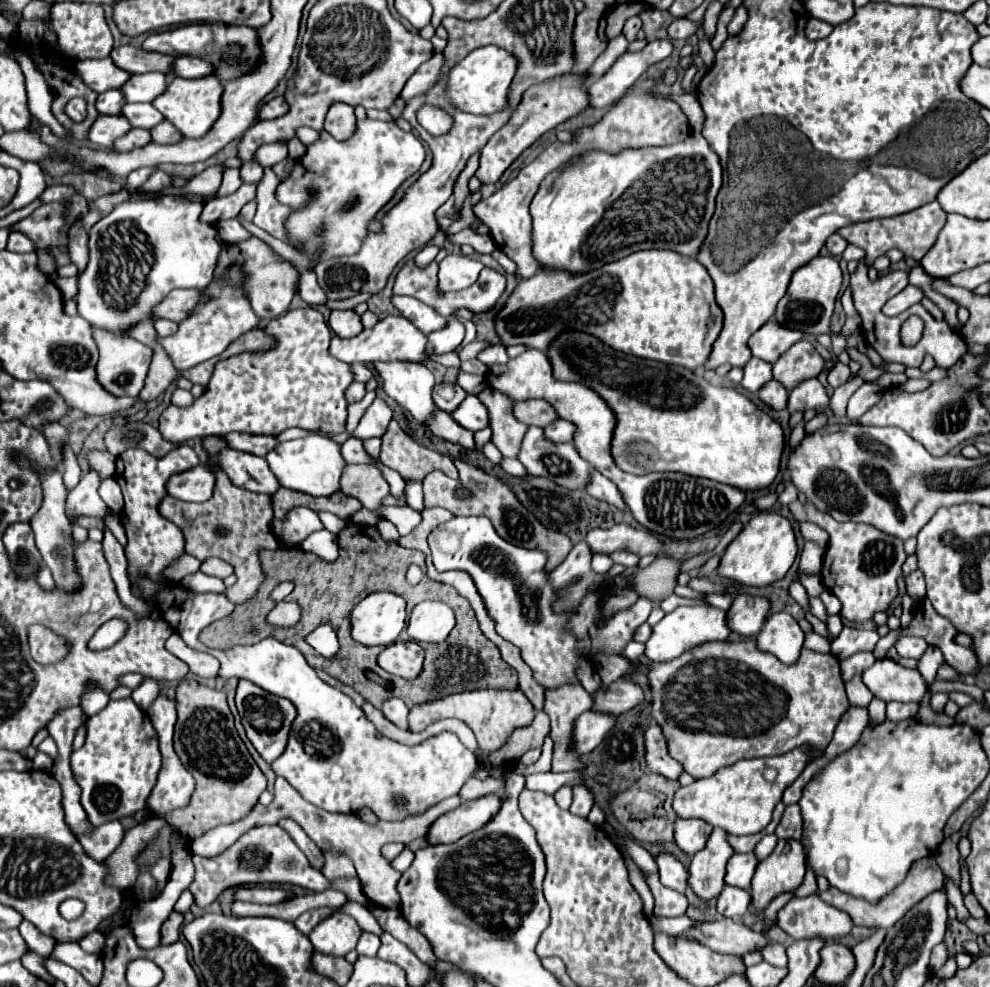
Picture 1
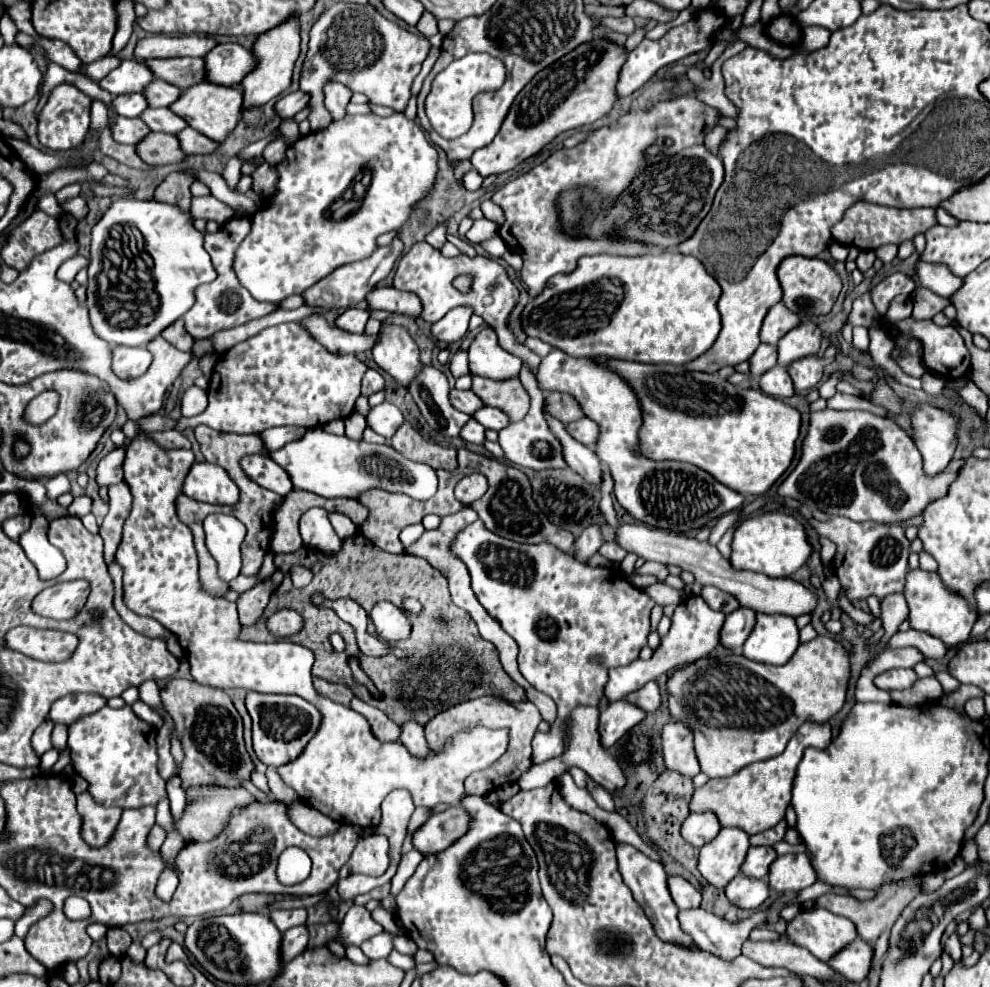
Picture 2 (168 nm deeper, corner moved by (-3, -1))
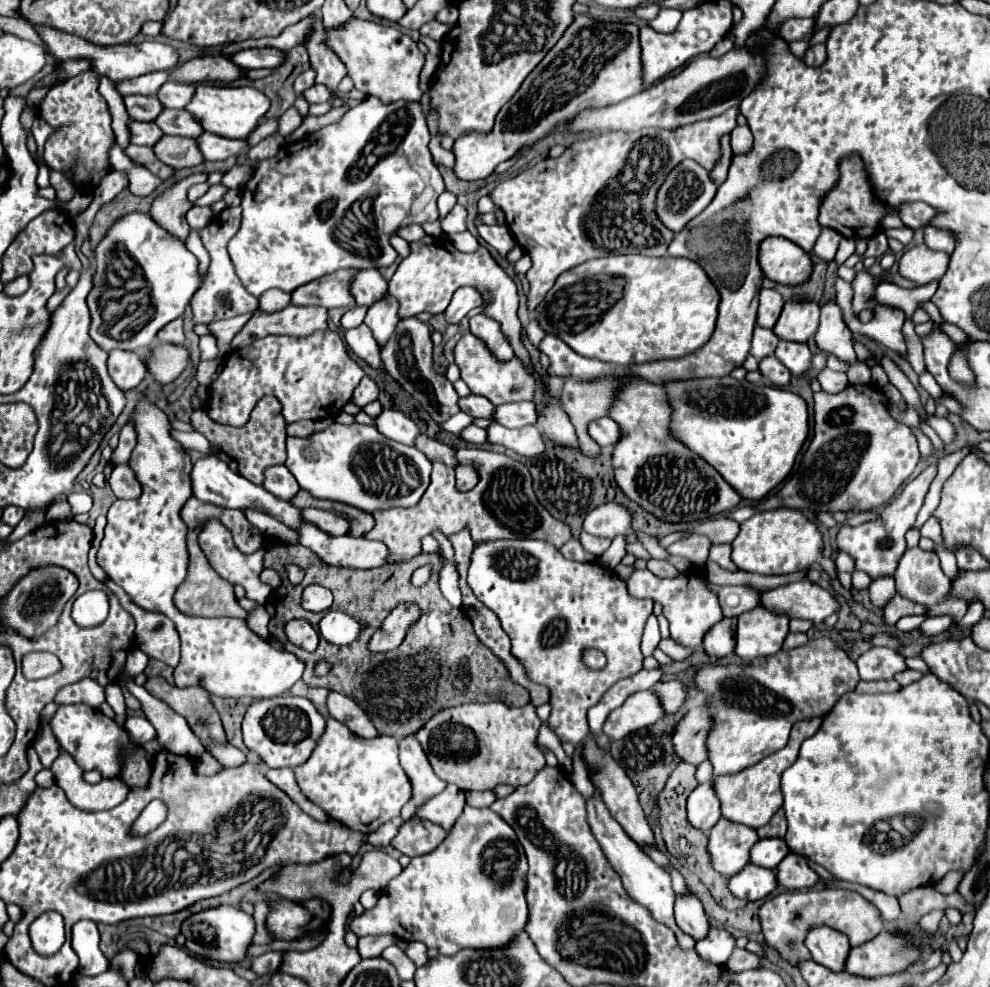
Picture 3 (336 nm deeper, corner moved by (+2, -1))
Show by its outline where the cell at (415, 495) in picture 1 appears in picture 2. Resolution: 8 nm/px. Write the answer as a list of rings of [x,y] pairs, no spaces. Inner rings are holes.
[[[321,428],[307,430],[303,438],[275,450],[271,458],[289,474],[295,488],[309,490],[323,498],[357,498],[367,488],[403,492],[415,500],[427,500],[437,492],[437,476],[431,466],[407,460],[387,444],[367,444],[365,440],[355,442]]]

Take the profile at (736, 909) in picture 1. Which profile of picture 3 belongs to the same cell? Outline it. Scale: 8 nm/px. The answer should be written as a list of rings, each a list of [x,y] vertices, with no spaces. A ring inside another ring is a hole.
[[[748,864],[742,872],[730,878],[728,882],[734,896],[744,900],[760,900],[772,894],[778,886],[776,872],[770,868],[762,868],[756,864]]]

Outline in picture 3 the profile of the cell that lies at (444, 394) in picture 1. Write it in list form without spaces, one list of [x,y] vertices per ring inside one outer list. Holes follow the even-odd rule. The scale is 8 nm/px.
[[[470,394],[466,398],[460,398],[460,408],[466,414],[470,414],[472,418],[488,418],[488,420],[492,420],[496,406],[490,404],[490,400],[486,400],[484,396]]]

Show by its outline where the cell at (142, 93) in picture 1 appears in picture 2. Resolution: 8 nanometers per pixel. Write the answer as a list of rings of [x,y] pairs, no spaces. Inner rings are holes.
[[[155,78],[155,80],[143,90],[143,94],[147,96],[147,104],[149,104],[151,108],[159,108],[159,106],[171,106],[171,104],[179,98],[181,90],[175,88],[173,84],[167,84],[165,80]]]

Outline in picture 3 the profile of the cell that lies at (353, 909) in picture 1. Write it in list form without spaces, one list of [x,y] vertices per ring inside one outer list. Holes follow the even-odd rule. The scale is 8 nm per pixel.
[[[410,942],[406,954],[414,960],[416,966],[424,966],[428,962],[428,948],[426,944],[420,944],[420,942]]]

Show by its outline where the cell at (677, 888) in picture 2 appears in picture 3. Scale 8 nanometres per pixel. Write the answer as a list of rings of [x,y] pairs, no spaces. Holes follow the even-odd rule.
[[[694,894],[684,898],[678,896],[674,910],[676,910],[676,924],[682,932],[692,936],[694,940],[704,940],[708,936],[710,922],[708,916],[704,914],[700,900]]]

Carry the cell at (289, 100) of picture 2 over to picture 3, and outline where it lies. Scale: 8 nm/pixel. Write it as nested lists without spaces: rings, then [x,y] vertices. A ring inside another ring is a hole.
[[[316,84],[316,86],[312,86],[310,90],[304,92],[304,98],[310,104],[314,104],[314,102],[330,102],[332,100],[332,94],[334,92],[330,88],[324,88],[324,84]]]

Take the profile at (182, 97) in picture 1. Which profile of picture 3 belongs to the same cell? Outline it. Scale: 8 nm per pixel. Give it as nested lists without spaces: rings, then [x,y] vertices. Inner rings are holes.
[[[198,84],[196,94],[192,102],[186,106],[188,112],[192,112],[202,126],[218,136],[224,138],[248,138],[250,132],[258,126],[262,116],[270,110],[270,100],[260,90],[252,86],[212,86],[212,84]]]

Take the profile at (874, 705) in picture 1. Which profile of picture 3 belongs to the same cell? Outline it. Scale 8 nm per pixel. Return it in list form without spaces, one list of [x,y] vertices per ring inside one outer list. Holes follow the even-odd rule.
[[[870,648],[856,660],[862,680],[890,680],[906,670],[904,656],[890,648]]]

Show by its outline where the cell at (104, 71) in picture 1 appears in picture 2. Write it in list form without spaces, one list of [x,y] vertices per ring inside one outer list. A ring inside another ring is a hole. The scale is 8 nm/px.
[[[123,60],[121,66],[111,70],[99,82],[99,86],[107,90],[111,96],[121,96],[121,94],[143,92],[143,88],[151,80],[153,80],[153,74],[145,64],[139,64],[137,60]]]

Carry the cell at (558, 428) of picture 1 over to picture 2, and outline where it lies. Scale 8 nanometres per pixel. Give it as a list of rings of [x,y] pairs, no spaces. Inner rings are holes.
[[[581,418],[581,420],[575,420],[575,422],[567,424],[565,428],[567,428],[567,432],[571,432],[571,436],[575,436],[577,442],[581,442],[581,444],[585,444],[589,448],[595,446],[599,430],[597,430],[597,424],[593,420]]]

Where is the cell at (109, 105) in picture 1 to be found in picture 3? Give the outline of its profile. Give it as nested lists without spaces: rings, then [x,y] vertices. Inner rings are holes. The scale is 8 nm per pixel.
[[[124,96],[124,104],[132,120],[156,120],[164,106],[158,102],[156,96]]]

